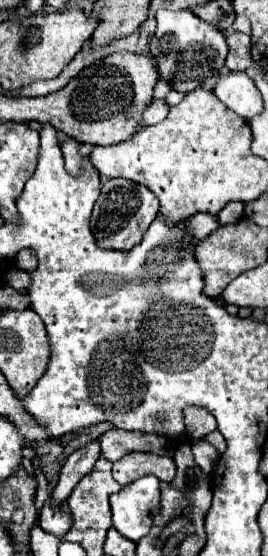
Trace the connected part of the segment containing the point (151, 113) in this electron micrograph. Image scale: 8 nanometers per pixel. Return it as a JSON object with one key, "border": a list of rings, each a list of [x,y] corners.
{"border":[[[152,100],[152,104],[150,104],[150,106],[144,110],[140,124],[142,124],[142,126],[160,124],[160,122],[166,118],[168,110],[170,110],[170,108],[168,108],[168,106],[166,106],[162,100]]]}

